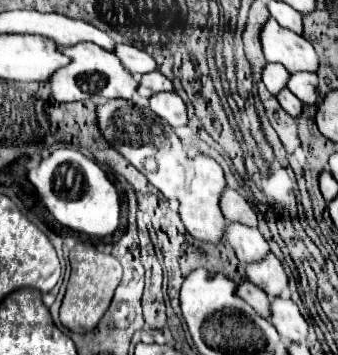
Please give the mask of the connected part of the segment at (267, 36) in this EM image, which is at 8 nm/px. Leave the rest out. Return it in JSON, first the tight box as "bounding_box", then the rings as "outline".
{"bounding_box":[259,19,319,73],"outline":[[[267,19],[267,23],[261,29],[259,41],[265,59],[271,63],[281,63],[289,73],[315,73],[319,67],[319,59],[313,45],[301,35],[295,35],[293,31],[281,27],[275,19]]]}

